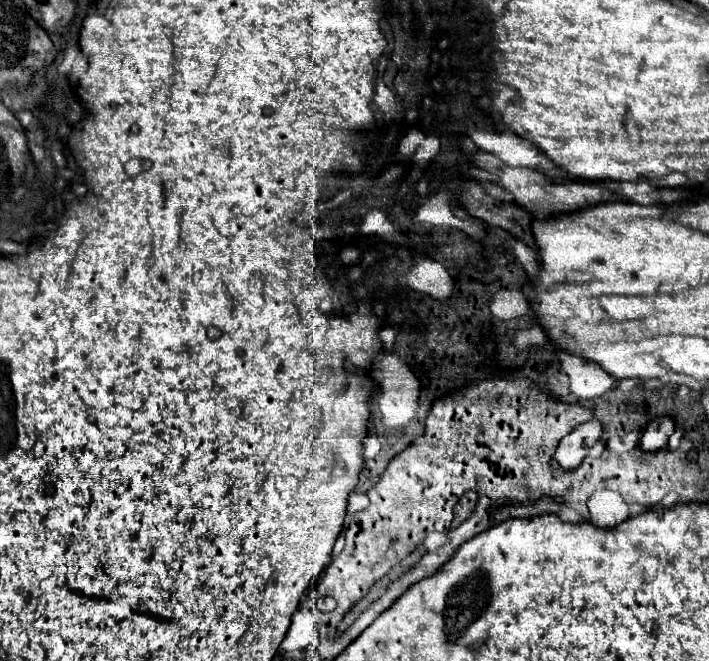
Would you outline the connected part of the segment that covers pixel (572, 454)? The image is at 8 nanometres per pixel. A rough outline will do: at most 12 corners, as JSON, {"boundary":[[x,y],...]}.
{"boundary":[[598,420],[580,424],[560,440],[552,460],[574,470],[596,444]]}

